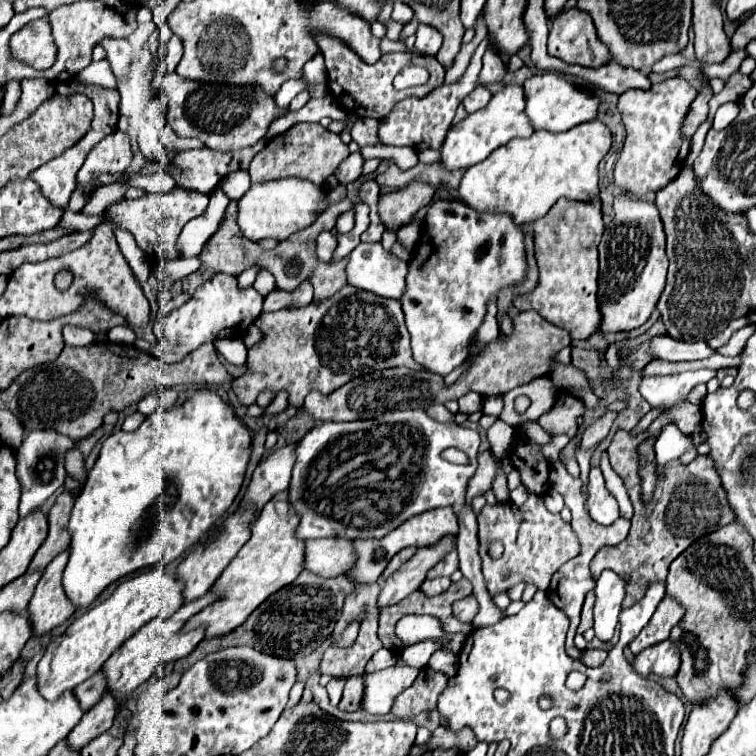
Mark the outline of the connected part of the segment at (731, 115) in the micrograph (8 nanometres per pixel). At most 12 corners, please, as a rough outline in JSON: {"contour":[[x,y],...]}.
{"contour":[[723,103],[713,119],[725,129],[739,113],[737,103]]}

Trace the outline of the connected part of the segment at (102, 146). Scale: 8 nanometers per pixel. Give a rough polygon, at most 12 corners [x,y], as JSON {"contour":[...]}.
{"contour":[[127,133],[107,135],[85,159],[77,185],[123,173],[133,159]]}

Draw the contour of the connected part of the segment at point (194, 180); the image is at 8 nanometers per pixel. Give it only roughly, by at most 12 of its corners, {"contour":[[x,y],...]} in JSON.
{"contour":[[265,139],[243,151],[191,149],[173,159],[179,187],[211,193],[247,169]]}

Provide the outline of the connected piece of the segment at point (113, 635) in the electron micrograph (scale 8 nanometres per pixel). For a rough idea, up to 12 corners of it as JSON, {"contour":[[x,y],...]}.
{"contour":[[169,571],[123,581],[37,665],[57,701],[155,617],[181,605]]}

